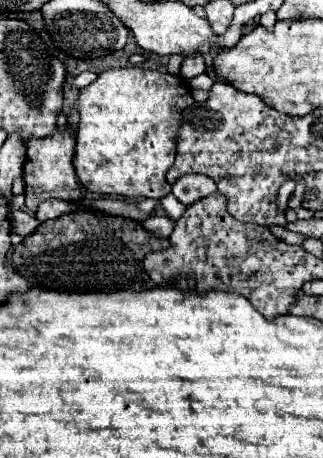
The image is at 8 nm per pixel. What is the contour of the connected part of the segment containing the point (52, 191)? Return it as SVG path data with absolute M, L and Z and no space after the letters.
M70 129L64 133L56 131L54 137L32 141L32 145L28 145L24 163L24 183L26 183L26 207L30 213L36 213L38 205L48 199L62 199L68 203L76 203L84 197L76 181L72 157L74 157L74 135Z

